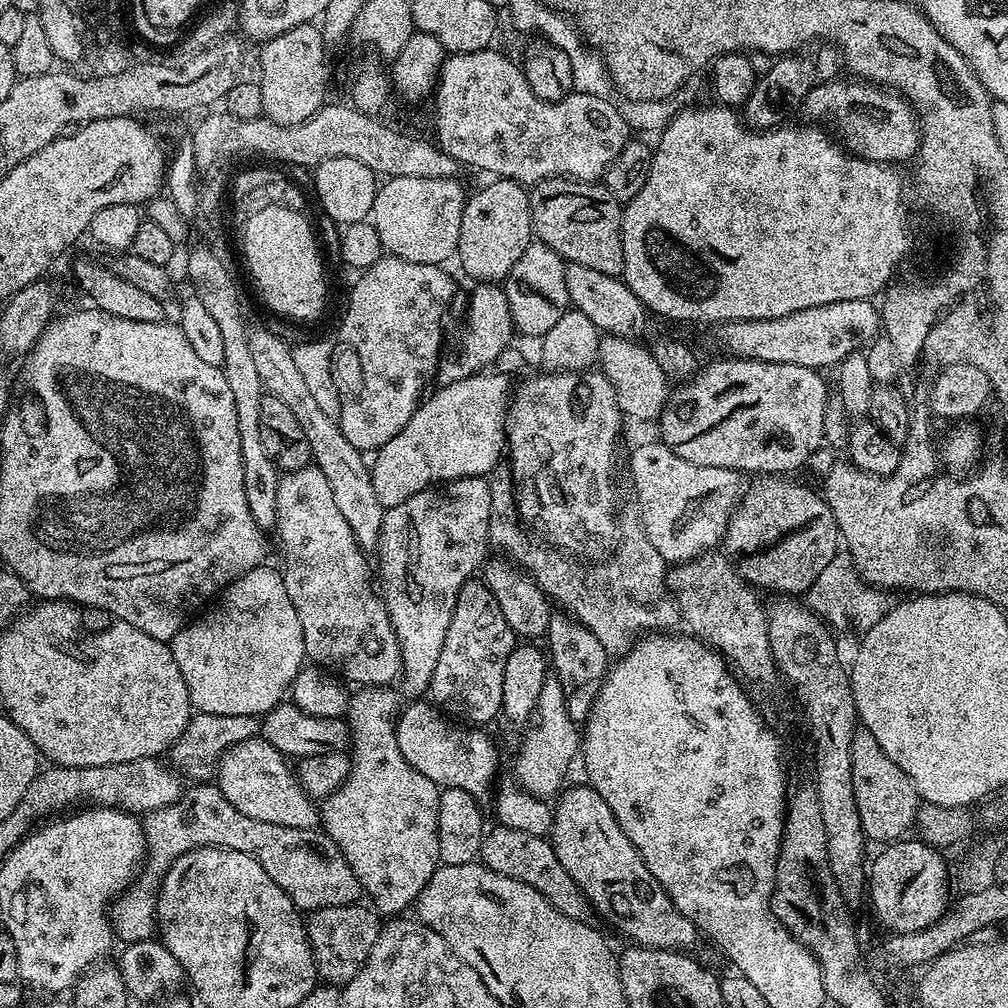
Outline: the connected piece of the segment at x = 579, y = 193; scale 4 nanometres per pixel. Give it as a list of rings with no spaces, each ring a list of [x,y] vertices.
[[[566,176],[546,178],[528,192],[532,231],[541,244],[550,246],[568,264],[590,266],[601,274],[620,276],[624,255],[620,241],[622,204],[603,183],[570,180]]]

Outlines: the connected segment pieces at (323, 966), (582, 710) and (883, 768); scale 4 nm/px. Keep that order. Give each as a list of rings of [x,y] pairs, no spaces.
[[[357,902],[320,908],[307,917],[308,941],[316,963],[316,974],[323,983],[333,986],[348,984],[350,978],[362,970],[366,958],[370,958],[370,950],[374,950],[374,942],[378,942],[382,924],[371,907],[363,908],[362,905]]]
[[[567,614],[552,615],[546,633],[547,640],[546,652],[550,657],[550,668],[562,686],[566,710],[573,722],[583,722],[588,719],[596,695],[600,692],[600,685],[604,683],[604,677],[608,674],[610,655],[589,629]]]
[[[857,727],[850,742],[850,770],[854,782],[854,802],[858,802],[858,818],[862,818],[862,830],[869,841],[899,841],[909,835],[908,827],[918,820],[918,809],[922,801],[916,794],[914,782],[878,746],[874,736],[864,727]]]

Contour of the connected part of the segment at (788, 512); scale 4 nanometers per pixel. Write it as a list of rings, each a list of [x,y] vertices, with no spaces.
[[[764,474],[753,479],[756,481],[749,488],[747,485],[746,491],[739,497],[736,511],[732,513],[728,530],[723,538],[723,543],[728,544],[729,550],[738,559],[744,560],[741,564],[739,562],[738,568],[746,577],[747,583],[757,589],[773,588],[778,592],[776,594],[798,594],[799,592],[804,594],[812,587],[808,582],[808,576],[812,576],[812,560],[808,560],[808,572],[792,572],[792,584],[788,584],[788,576],[780,576],[783,568],[792,568],[792,564],[782,563],[782,542],[788,534],[794,534],[796,524],[800,524],[800,552],[804,552],[804,556],[816,556],[816,572],[819,574],[822,574],[822,570],[826,570],[826,566],[830,566],[830,562],[838,554],[842,544],[840,531],[836,529],[836,519],[823,495],[817,489],[815,492],[810,485],[799,484],[792,479],[796,478],[788,474]]]

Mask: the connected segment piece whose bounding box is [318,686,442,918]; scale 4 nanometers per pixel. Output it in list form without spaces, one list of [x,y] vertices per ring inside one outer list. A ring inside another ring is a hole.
[[[364,686],[356,690],[356,693],[354,691],[351,693],[346,720],[350,725],[350,759],[352,761],[352,769],[348,771],[348,780],[344,785],[338,790],[334,790],[329,796],[324,797],[318,808],[322,830],[335,842],[338,850],[342,850],[346,862],[350,862],[350,870],[354,870],[354,874],[358,878],[361,889],[367,895],[368,892],[372,895],[371,907],[384,918],[396,918],[401,914],[407,913],[404,911],[407,908],[409,911],[415,905],[417,897],[420,896],[420,892],[426,886],[426,882],[430,882],[430,878],[441,865],[438,854],[438,808],[442,788],[436,782],[431,781],[430,778],[426,778],[425,774],[419,773],[402,756],[402,751],[398,748],[398,738],[396,737],[396,722],[397,717],[401,713],[402,701],[400,702],[399,698],[392,691],[393,689],[388,686]]]

